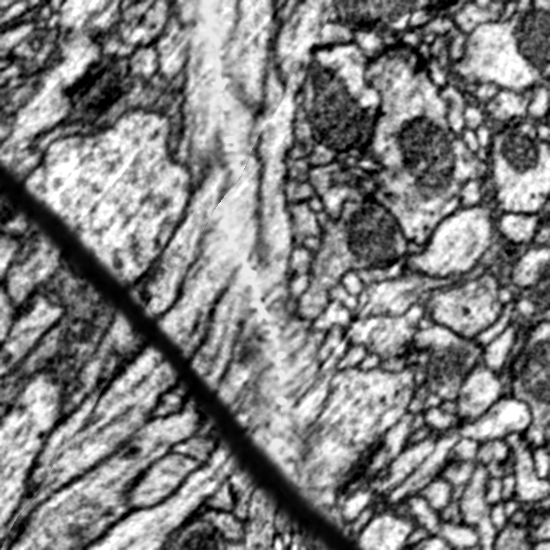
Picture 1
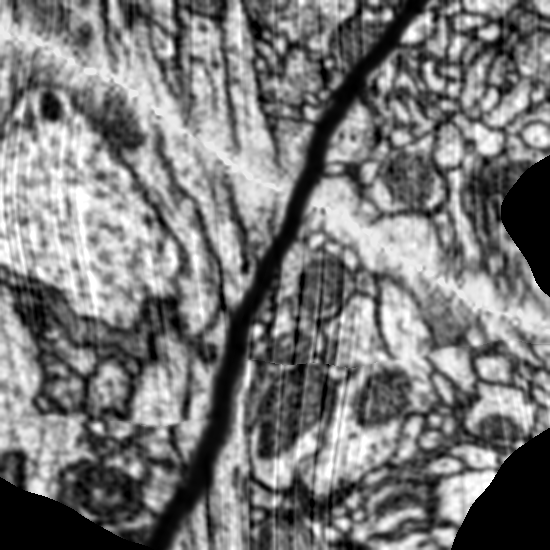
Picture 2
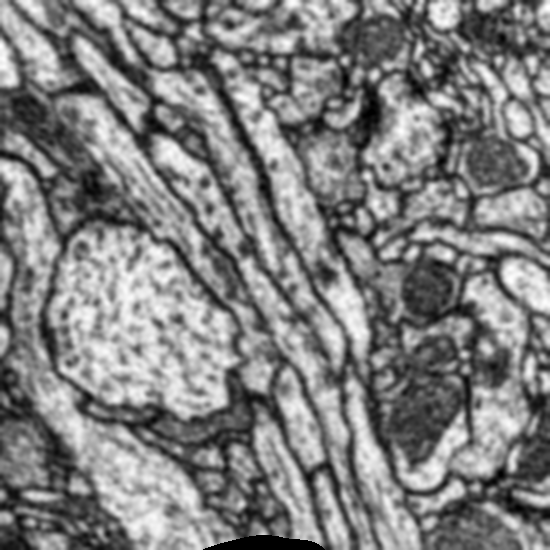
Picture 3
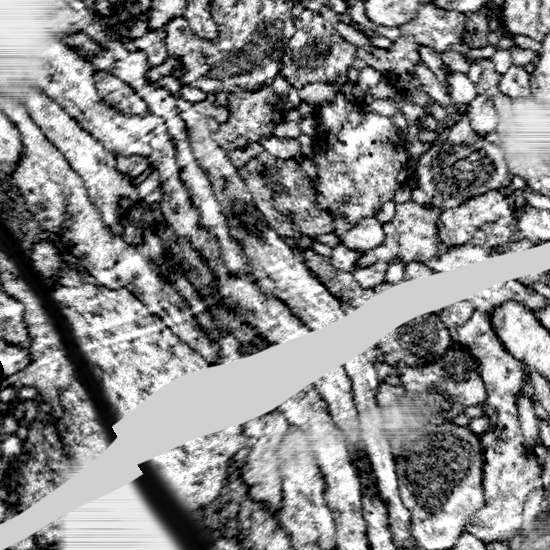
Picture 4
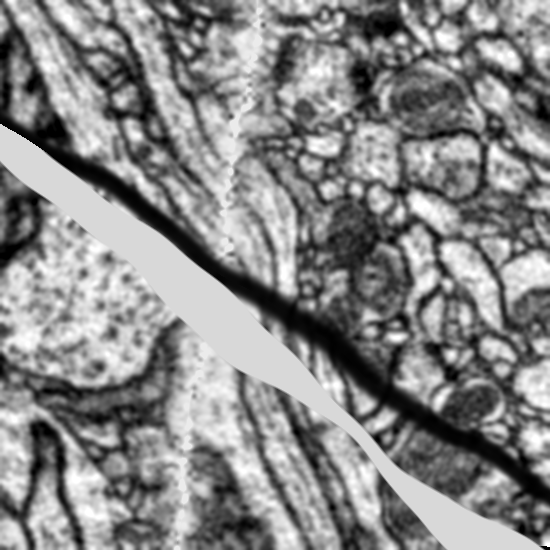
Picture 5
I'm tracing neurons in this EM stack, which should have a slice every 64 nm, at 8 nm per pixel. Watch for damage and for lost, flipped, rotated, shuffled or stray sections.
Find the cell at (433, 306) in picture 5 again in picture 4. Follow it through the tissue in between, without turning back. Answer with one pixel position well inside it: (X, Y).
(530, 423)

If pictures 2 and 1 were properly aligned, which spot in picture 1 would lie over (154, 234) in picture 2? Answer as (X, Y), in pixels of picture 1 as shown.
(167, 221)

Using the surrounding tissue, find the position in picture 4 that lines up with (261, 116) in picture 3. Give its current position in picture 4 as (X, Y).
(209, 147)

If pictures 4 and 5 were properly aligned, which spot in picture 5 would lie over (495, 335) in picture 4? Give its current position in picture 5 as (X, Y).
(427, 249)

